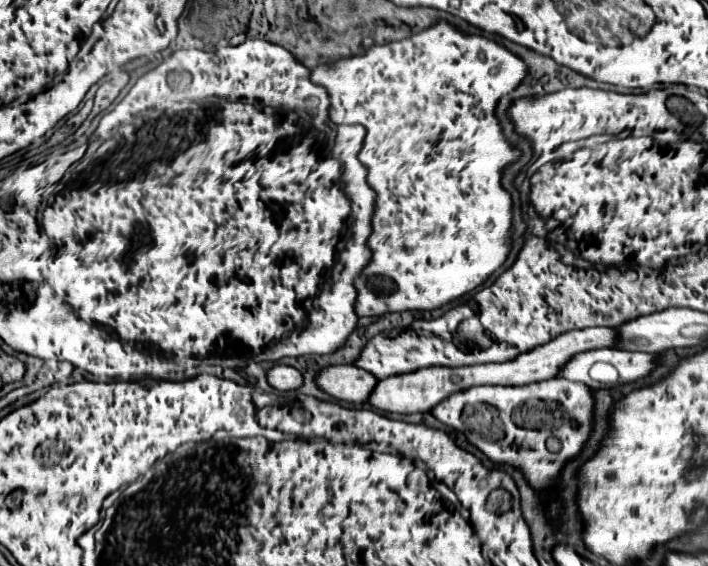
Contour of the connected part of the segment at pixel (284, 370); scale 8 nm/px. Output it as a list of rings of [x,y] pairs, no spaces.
[[[275,365],[267,369],[267,383],[277,391],[295,391],[303,385],[303,377],[289,365]]]

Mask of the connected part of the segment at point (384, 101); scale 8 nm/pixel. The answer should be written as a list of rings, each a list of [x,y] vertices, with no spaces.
[[[445,19],[437,21],[425,31],[419,31],[417,35],[411,35],[409,39],[393,41],[387,45],[373,45],[371,49],[365,51],[363,55],[351,55],[325,65],[317,65],[317,69],[311,69],[309,75],[309,79],[313,79],[315,85],[325,87],[325,91],[329,93],[331,121],[335,125],[363,125],[367,131],[361,153],[357,157],[367,167],[369,187],[377,193],[373,221],[371,221],[371,235],[367,239],[369,251],[373,251],[373,259],[369,261],[369,265],[365,265],[365,269],[359,273],[357,281],[353,283],[357,289],[355,309],[357,317],[373,317],[373,315],[381,317],[387,313],[401,313],[401,311],[433,311],[483,285],[505,263],[505,251],[509,257],[513,245],[511,195],[501,187],[501,177],[511,163],[521,159],[521,151],[517,147],[511,147],[511,143],[501,133],[503,129],[499,119],[495,117],[495,107],[501,97],[509,95],[523,83],[523,79],[527,77],[527,65],[521,57],[511,53],[507,47],[501,47],[497,41],[487,39],[483,35],[467,35]]]

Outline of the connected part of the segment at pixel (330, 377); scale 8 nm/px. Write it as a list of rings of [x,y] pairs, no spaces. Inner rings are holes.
[[[333,365],[325,367],[317,373],[315,383],[327,395],[349,401],[349,403],[365,403],[377,383],[377,379],[355,365]]]

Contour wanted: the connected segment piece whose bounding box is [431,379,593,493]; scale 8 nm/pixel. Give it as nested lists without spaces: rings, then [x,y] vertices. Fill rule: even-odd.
[[[567,379],[537,381],[521,387],[485,385],[481,389],[469,389],[469,393],[447,397],[431,413],[441,423],[463,431],[469,443],[479,447],[493,463],[521,469],[525,479],[539,493],[545,493],[555,485],[567,459],[583,449],[593,421],[593,395],[589,387]],[[467,405],[491,405],[497,409],[499,419],[471,419],[471,409],[465,409]],[[549,439],[557,439],[561,449],[551,451],[547,447]]]

